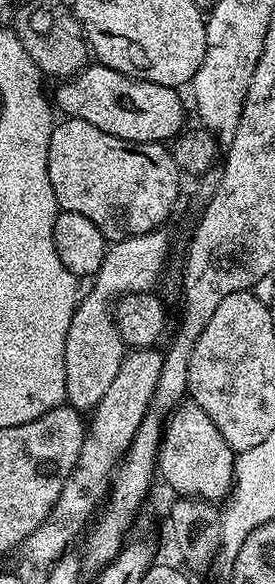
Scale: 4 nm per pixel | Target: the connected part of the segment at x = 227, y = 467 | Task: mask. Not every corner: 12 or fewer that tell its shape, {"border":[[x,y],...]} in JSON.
{"border":[[186,400],[169,415],[157,469],[174,495],[217,504],[235,451]]}

